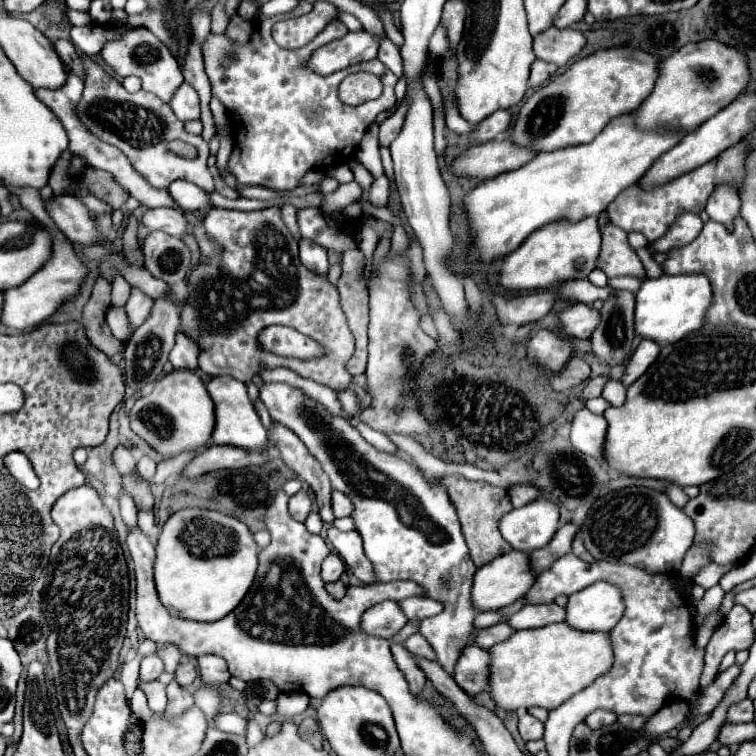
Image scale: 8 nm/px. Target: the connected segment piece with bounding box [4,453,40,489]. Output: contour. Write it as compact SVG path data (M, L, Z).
M12 453L12 455L6 455L4 459L8 471L14 475L16 481L20 481L24 487L28 489L37 489L40 485L40 480L32 469L32 463L30 459L24 455L24 453Z

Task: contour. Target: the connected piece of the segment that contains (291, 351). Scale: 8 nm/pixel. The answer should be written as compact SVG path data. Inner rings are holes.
M266 327L260 333L260 345L284 357L308 359L320 355L320 347L316 343L308 341L304 335L296 335L296 331L290 327Z

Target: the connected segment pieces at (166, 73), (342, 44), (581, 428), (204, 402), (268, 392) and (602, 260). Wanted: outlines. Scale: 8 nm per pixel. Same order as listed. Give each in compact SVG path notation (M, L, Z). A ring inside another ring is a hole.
M134 27L134 29L126 31L120 39L108 41L102 47L100 57L106 65L110 65L114 69L116 75L120 75L120 77L136 75L136 77L140 77L142 79L142 89L158 95L162 101L168 101L170 95L174 93L174 89L184 81L182 69L180 69L178 61L174 59L174 55L170 53L170 49L156 35L152 35L146 27Z
M358 31L358 35L348 33L342 39L316 49L306 61L306 67L318 75L330 75L346 69L348 65L370 61L376 57L376 53L378 45L374 39L370 39L366 31Z
M582 407L574 415L570 441L578 451L582 451L586 455L594 455L596 459L600 459L604 435L606 435L606 419L602 415L594 415L586 407Z
M172 371L156 381L152 393L140 397L130 411L130 427L164 459L176 457L184 451L198 451L212 439L216 425L214 403L202 379L192 371Z
M262 383L260 385L260 399L266 403L268 413L274 421L286 425L292 429L300 441L308 447L308 451L320 461L322 469L330 477L332 489L342 491L348 495L348 499L354 503L352 519L356 525L356 531L364 539L364 551L366 557L374 563L376 581L396 581L396 579L410 579L416 581L430 599L436 599L444 605L444 611L432 619L424 619L420 623L420 633L426 637L426 641L432 645L432 649L438 655L438 663L452 675L454 663L460 655L460 651L466 647L470 633L472 633L472 603L470 603L470 585L476 571L476 565L472 563L468 555L468 547L464 541L464 535L460 531L460 521L454 511L454 505L446 493L446 487L442 485L442 479L438 477L426 477L422 471L414 465L404 461L398 455L374 451L366 439L358 433L358 429L342 415L332 415L322 403L308 397L302 389L296 389L288 383Z
M608 223L600 229L600 235L602 235L602 249L596 267L602 269L608 279L620 275L644 277L644 267L628 243L626 231Z

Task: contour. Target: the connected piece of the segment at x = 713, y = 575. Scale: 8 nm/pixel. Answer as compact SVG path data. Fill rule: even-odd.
M712 562L710 565L706 566L706 571L700 571L696 577L694 577L694 583L700 583L702 587L710 589L719 582L720 578L726 574L728 571L734 569L734 567L740 567L743 563L735 563L725 566L716 565Z

